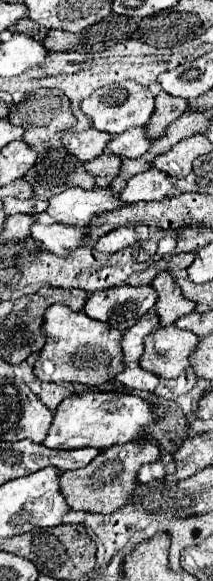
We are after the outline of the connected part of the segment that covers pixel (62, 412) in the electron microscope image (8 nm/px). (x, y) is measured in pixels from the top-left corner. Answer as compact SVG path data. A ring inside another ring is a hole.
M85 392L65 398L53 416L49 434L45 438L47 448L73 450L73 448L109 448L113 444L131 442L145 426L155 422L153 406L137 396L111 394L111 392Z

